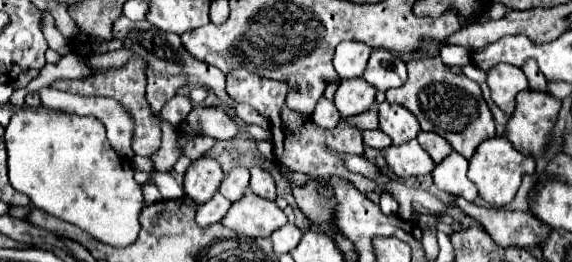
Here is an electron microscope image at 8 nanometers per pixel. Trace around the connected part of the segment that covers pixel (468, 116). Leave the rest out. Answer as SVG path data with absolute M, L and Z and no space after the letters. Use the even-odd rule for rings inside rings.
M413 58L407 62L409 78L401 88L387 90L387 102L397 102L411 110L421 124L421 130L435 132L443 136L453 150L457 150L463 158L471 158L475 148L495 136L495 122L487 108L487 102L481 96L481 88L477 82L469 80L459 68L443 66L441 58Z

